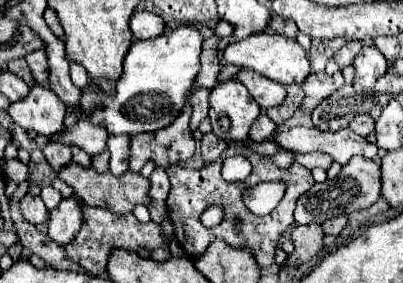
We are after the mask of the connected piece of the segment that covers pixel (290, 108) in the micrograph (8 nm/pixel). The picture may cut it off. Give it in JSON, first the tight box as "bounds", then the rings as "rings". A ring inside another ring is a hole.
{"bounds":[268,85,304,123],"rings":[[[290,85],[290,87],[286,87],[286,89],[288,89],[286,101],[284,101],[280,107],[272,107],[272,109],[268,111],[270,117],[272,117],[276,123],[282,123],[278,117],[284,117],[284,121],[286,121],[286,119],[290,119],[290,117],[302,107],[302,99],[304,99],[302,87],[300,87],[300,85]]]}

